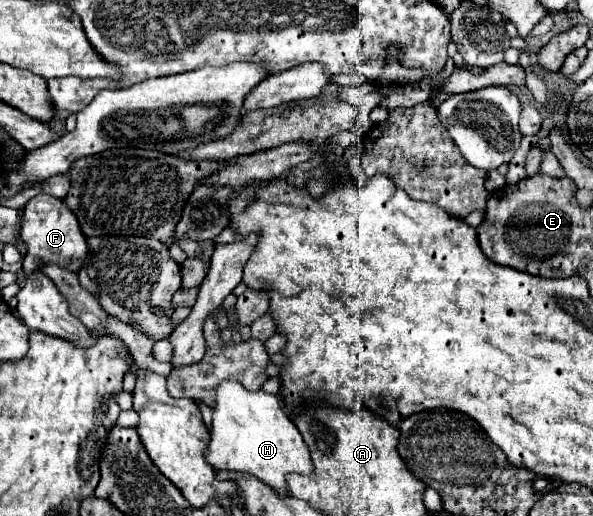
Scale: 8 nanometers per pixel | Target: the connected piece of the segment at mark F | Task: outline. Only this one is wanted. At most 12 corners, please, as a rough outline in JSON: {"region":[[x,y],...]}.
{"region":[[62,198],[26,204],[20,236],[26,274],[40,262],[78,272],[88,252]]}

